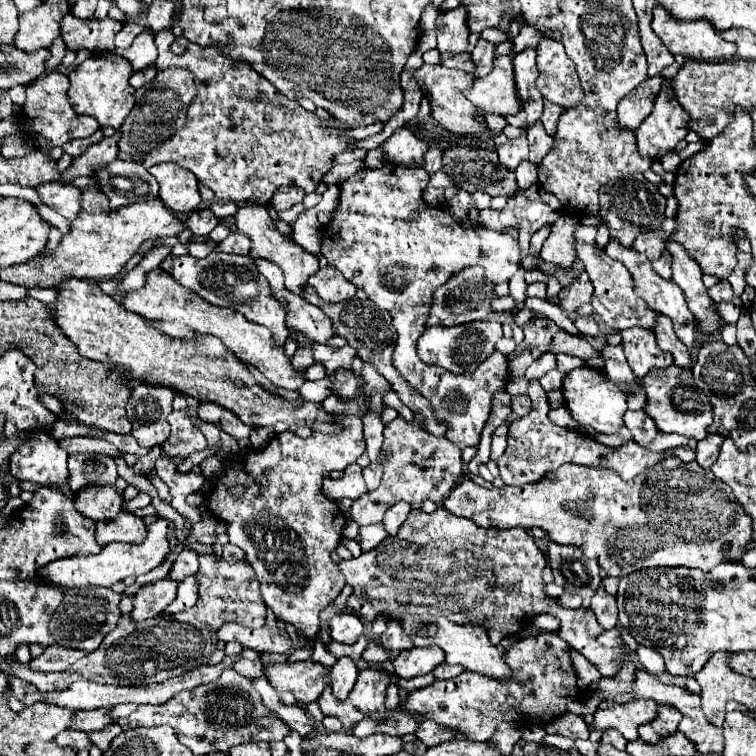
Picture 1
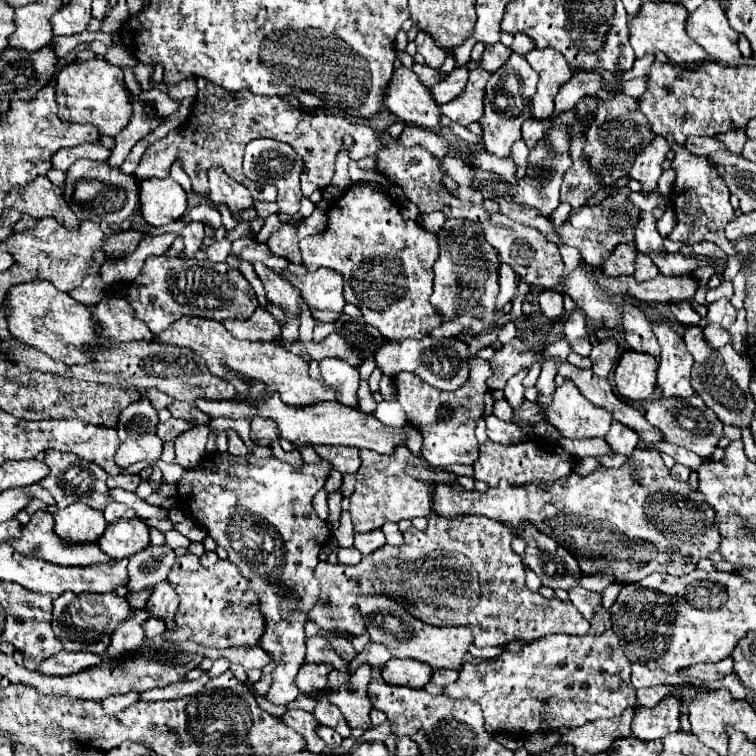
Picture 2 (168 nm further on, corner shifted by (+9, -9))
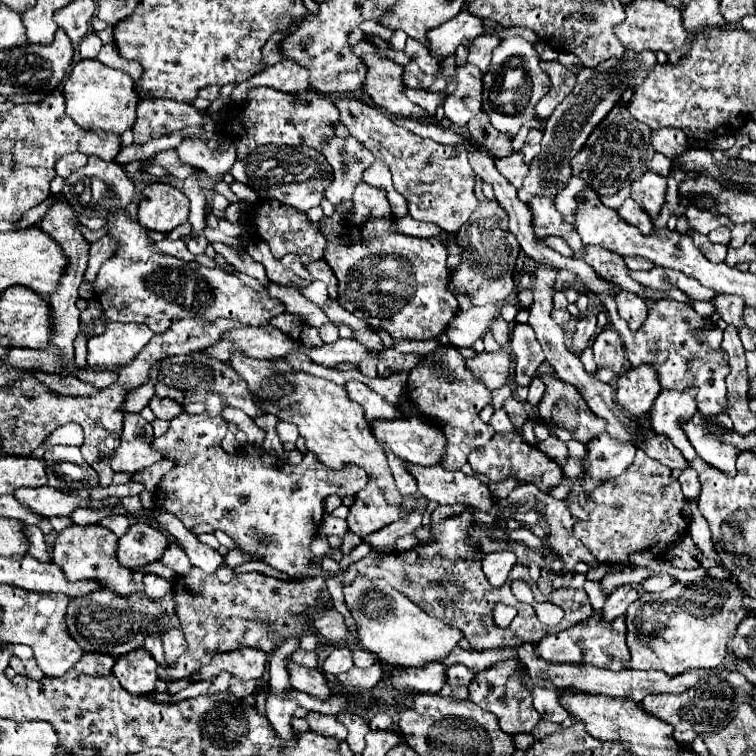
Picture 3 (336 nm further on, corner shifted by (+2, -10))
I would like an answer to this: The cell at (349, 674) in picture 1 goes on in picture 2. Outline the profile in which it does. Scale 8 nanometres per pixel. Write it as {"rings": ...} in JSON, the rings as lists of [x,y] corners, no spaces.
{"rings":[[[326,700],[318,702],[318,706],[314,710],[314,716],[318,718],[320,724],[334,728],[342,738],[350,736],[350,726],[346,726],[346,718],[342,718],[342,712],[336,706],[328,704]]]}

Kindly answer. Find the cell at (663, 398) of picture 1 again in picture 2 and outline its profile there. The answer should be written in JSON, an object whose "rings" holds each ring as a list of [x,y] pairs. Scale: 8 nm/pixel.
{"rings":[[[694,394],[686,400],[682,398],[658,398],[646,406],[646,420],[660,428],[664,434],[664,440],[676,446],[684,446],[690,452],[710,458],[712,452],[718,446],[718,416],[704,404],[704,400]]]}

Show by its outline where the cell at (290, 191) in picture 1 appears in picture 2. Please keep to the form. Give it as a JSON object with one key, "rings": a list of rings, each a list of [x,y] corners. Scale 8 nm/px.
{"rings":[[[258,138],[258,140],[250,142],[244,152],[244,174],[250,180],[274,184],[278,188],[278,206],[284,214],[296,214],[300,210],[302,158],[298,158],[298,154],[294,152],[292,146],[278,142],[278,140],[268,140],[268,138]]]}

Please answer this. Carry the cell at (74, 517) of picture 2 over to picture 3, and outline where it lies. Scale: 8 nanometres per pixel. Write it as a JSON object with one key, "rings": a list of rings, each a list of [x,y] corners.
{"rings":[[[69,525],[57,535],[55,551],[53,551],[53,563],[57,563],[65,575],[73,581],[77,579],[99,579],[105,583],[105,589],[117,591],[121,595],[129,595],[135,591],[143,591],[143,585],[133,583],[132,573],[129,569],[121,567],[115,557],[117,549],[117,535],[109,531],[103,525]]]}

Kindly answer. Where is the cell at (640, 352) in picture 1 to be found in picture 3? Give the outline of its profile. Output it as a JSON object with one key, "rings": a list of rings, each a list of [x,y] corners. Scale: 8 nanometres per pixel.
{"rings":[[[651,365],[631,367],[617,381],[617,403],[633,417],[641,417],[649,413],[659,391],[657,371]]]}

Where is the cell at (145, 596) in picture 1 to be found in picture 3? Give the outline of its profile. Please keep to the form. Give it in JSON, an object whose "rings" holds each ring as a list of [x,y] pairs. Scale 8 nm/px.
{"rings":[[[139,647],[127,653],[125,657],[117,659],[113,667],[113,675],[129,693],[145,695],[155,691],[155,681],[157,681],[155,669],[157,669],[155,659],[143,647]]]}

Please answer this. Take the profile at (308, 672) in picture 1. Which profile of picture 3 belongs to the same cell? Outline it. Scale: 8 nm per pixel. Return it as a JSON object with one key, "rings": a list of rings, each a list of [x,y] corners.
{"rings":[[[341,647],[341,649],[335,649],[321,665],[321,671],[323,673],[331,673],[331,675],[339,675],[343,671],[349,671],[353,667],[353,661],[351,661],[351,649],[347,647]]]}

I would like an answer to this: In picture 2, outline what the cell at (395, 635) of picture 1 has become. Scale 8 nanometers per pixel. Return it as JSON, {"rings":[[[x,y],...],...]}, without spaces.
{"rings":[[[370,642],[370,644],[358,654],[358,658],[354,658],[352,664],[348,664],[348,672],[354,674],[354,670],[356,670],[358,666],[362,666],[362,664],[366,664],[366,666],[370,666],[370,668],[382,668],[390,658],[392,658],[392,656],[390,656],[390,652],[388,652],[386,646],[382,646],[382,644],[372,644],[372,642]]]}

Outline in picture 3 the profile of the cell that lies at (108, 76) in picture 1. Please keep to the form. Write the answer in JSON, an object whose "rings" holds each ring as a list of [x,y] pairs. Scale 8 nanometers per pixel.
{"rings":[[[81,59],[73,67],[63,85],[63,95],[67,103],[67,115],[85,129],[103,129],[121,135],[137,121],[135,107],[139,103],[139,95],[135,91],[133,79],[119,69],[103,65],[97,59]]]}

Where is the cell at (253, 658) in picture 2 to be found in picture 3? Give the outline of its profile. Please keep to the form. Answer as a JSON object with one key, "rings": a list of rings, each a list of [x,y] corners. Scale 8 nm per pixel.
{"rings":[[[241,647],[237,651],[215,655],[211,663],[201,667],[201,675],[203,679],[207,679],[219,675],[221,671],[227,671],[239,677],[241,681],[247,681],[247,679],[259,679],[265,673],[265,667],[267,667],[267,653],[251,647]]]}

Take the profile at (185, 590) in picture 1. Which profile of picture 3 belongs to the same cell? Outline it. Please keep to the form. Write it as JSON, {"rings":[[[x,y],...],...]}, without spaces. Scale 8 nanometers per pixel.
{"rings":[[[147,635],[143,647],[153,655],[153,659],[155,659],[159,665],[165,663],[165,651],[163,651],[163,643],[161,643],[161,637],[159,637],[159,635]]]}

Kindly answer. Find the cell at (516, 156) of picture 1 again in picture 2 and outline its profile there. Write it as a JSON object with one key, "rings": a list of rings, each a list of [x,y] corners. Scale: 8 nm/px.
{"rings":[[[512,52],[502,68],[490,74],[486,82],[486,98],[484,98],[484,116],[480,118],[484,146],[490,154],[506,158],[516,140],[520,140],[520,126],[526,118],[530,118],[530,102],[534,98],[538,74],[530,68],[522,54]]]}

